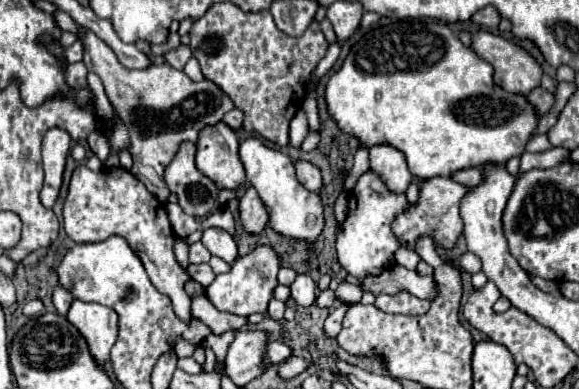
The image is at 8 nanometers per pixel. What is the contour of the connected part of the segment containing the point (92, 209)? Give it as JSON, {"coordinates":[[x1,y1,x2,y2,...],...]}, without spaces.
{"coordinates":[[78,166,70,180,70,190,64,202,64,230,78,244,102,242,110,236,122,236,128,240,134,252,142,256,142,264,152,284,168,294,174,312,182,320,190,320,190,296,184,292,188,272,178,264,174,254,174,232,164,204,146,190,146,186,124,168,104,168,92,172,86,166]]}

